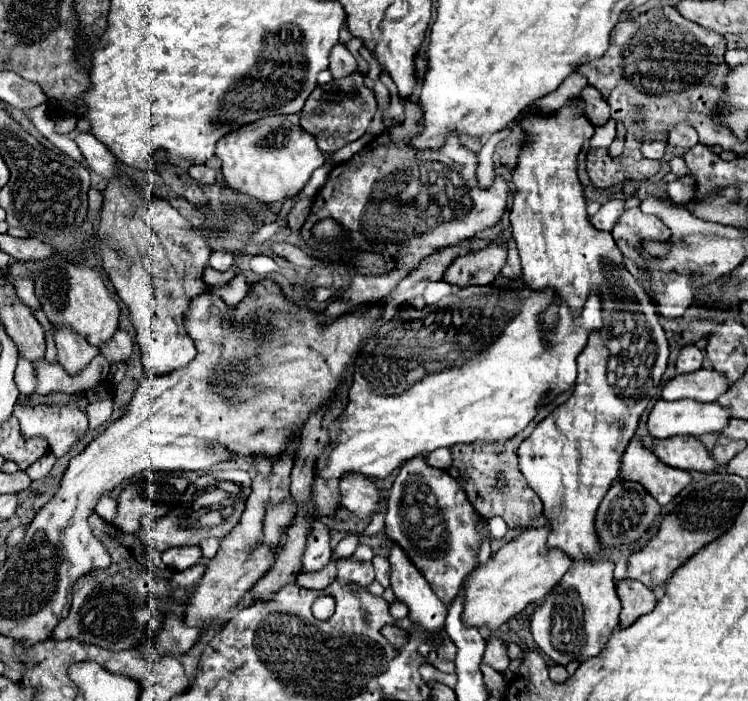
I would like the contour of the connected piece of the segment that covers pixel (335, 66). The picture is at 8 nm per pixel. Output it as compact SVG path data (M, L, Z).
M337 44L331 50L331 58L329 58L329 70L333 74L333 78L343 78L347 74L351 74L353 70L357 70L357 60L355 56L349 52L349 48L345 44Z

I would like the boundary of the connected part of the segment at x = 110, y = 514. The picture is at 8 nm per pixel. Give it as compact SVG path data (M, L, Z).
M105 496L105 500L99 500L99 504L97 504L95 512L97 512L103 520L113 522L113 520L115 520L115 516L117 516L117 502L115 502L113 498Z

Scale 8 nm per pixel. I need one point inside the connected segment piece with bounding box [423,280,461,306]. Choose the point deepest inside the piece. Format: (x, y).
(436, 291)

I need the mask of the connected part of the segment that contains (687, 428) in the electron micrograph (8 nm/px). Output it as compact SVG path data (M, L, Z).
M657 400L647 418L647 430L653 438L669 436L701 436L721 432L729 422L731 412L717 402L699 400Z

